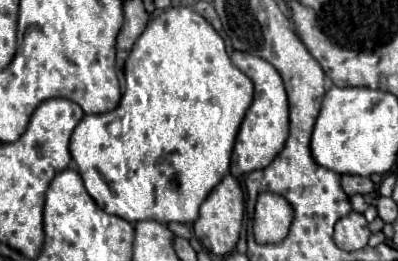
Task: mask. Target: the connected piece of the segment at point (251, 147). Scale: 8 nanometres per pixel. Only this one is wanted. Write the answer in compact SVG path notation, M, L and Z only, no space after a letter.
M234 51L232 63L242 73L246 73L254 83L254 103L246 111L246 117L240 125L234 153L232 153L232 163L230 163L232 175L242 177L250 171L256 171L256 169L270 165L274 161L274 157L278 155L278 151L284 147L286 135L288 135L288 97L286 97L282 77L264 59L250 55L250 53L244 53L244 51Z

